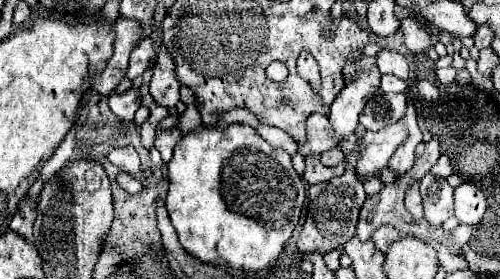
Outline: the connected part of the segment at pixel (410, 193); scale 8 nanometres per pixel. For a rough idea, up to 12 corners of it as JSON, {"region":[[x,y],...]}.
{"region":[[419,183],[405,191],[405,207],[415,219],[423,217]]}

